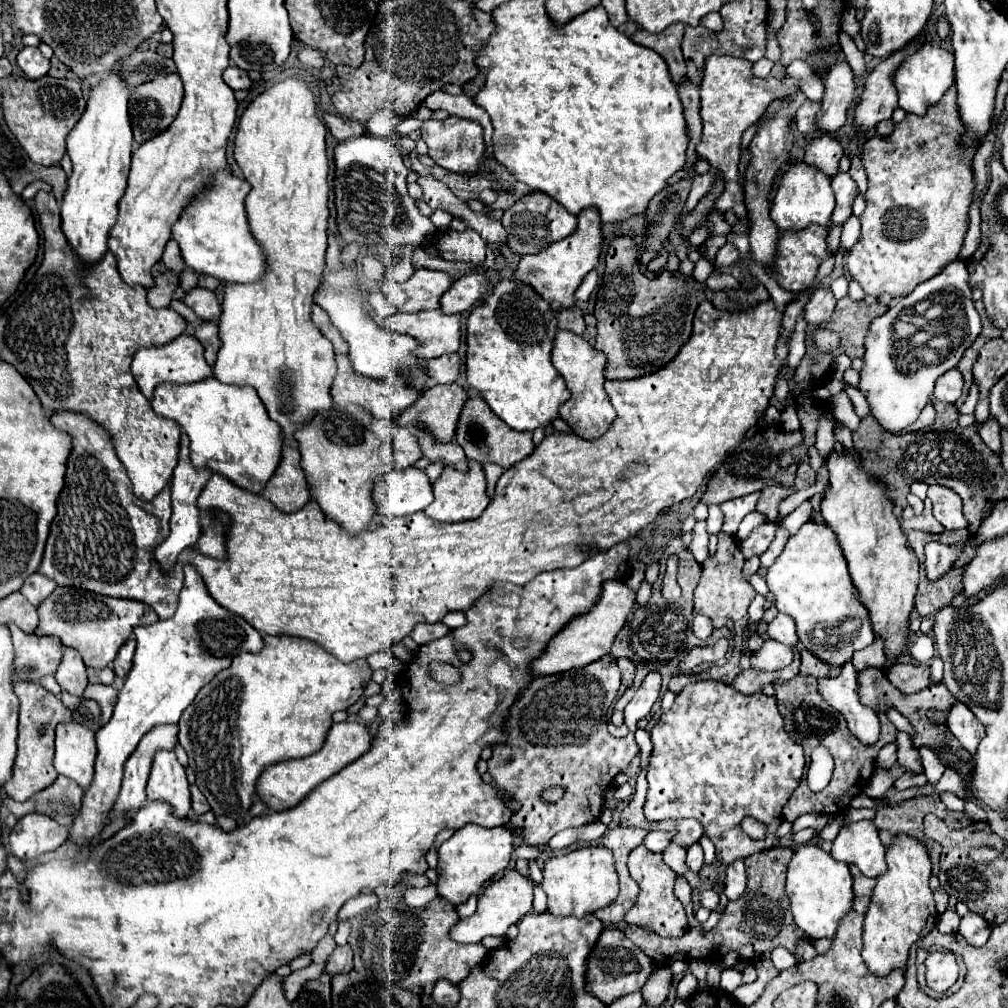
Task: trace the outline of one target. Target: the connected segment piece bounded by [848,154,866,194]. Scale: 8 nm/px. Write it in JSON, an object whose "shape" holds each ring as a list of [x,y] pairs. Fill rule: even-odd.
{"shape":[[[854,154],[854,156],[852,156],[852,166],[850,166],[848,172],[850,172],[850,176],[856,180],[860,192],[864,194],[864,192],[866,192],[866,172],[864,172],[864,166],[862,166],[862,158],[860,158],[860,154]]]}

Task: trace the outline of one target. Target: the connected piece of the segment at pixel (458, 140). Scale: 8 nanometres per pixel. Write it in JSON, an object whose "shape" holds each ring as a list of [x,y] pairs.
{"shape":[[[450,116],[446,120],[426,120],[422,126],[422,138],[428,144],[428,154],[438,166],[460,174],[474,172],[486,150],[482,140],[482,126],[474,120],[464,120],[458,116]]]}

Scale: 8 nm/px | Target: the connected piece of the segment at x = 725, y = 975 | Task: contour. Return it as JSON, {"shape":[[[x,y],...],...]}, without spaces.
{"shape":[[[728,968],[722,972],[722,980],[720,980],[720,988],[724,988],[726,992],[734,992],[738,986],[742,984],[742,972],[736,968]]]}

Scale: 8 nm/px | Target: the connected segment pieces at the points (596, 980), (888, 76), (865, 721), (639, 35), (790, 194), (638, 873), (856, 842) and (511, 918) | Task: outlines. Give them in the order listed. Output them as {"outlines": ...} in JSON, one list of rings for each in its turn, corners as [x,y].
{"outlines":[[[[606,928],[588,958],[588,974],[586,974],[588,990],[594,996],[602,998],[602,1002],[610,1004],[612,1000],[624,994],[640,990],[648,982],[652,970],[654,970],[654,962],[646,954],[642,954],[642,950],[632,940],[628,940],[622,930]]],[[[914,40],[906,48],[898,50],[894,56],[882,60],[866,78],[866,86],[862,92],[862,100],[856,108],[856,126],[860,132],[872,130],[878,122],[890,120],[892,112],[898,108],[898,90],[894,84],[894,72],[898,66],[914,54],[924,42]]],[[[848,662],[839,676],[818,678],[818,690],[830,706],[844,714],[852,734],[856,734],[866,744],[874,744],[880,734],[880,724],[876,712],[864,706],[858,698],[857,674],[853,664]]],[[[678,22],[678,24],[668,26],[666,30],[662,30],[662,34],[652,34],[652,32],[640,28],[632,36],[632,40],[636,44],[642,44],[642,46],[648,46],[648,48],[656,50],[668,62],[672,80],[674,82],[680,82],[686,76],[686,64],[684,64],[682,50],[680,50],[682,34],[684,34],[684,26]]],[[[805,162],[796,163],[780,180],[780,188],[774,196],[770,218],[774,218],[778,230],[802,230],[814,222],[830,222],[836,208],[834,192],[830,188],[830,178],[814,166]]],[[[636,846],[628,856],[628,870],[630,870],[632,878],[638,882],[640,894],[638,894],[636,904],[628,910],[624,920],[628,924],[642,926],[658,936],[664,936],[664,938],[682,936],[686,932],[688,920],[686,920],[686,912],[682,902],[674,894],[674,872],[664,864],[662,854],[650,852],[646,846]]],[[[870,820],[840,828],[832,844],[832,856],[840,862],[858,866],[858,870],[868,878],[878,878],[888,870],[886,848],[880,842],[878,828]]],[[[506,870],[504,876],[496,878],[486,886],[482,896],[478,898],[478,910],[470,918],[462,918],[452,930],[450,936],[458,942],[470,944],[470,942],[480,942],[484,936],[504,936],[508,926],[516,924],[520,918],[532,912],[532,892],[534,892],[534,882],[520,874],[518,870]]]]}

